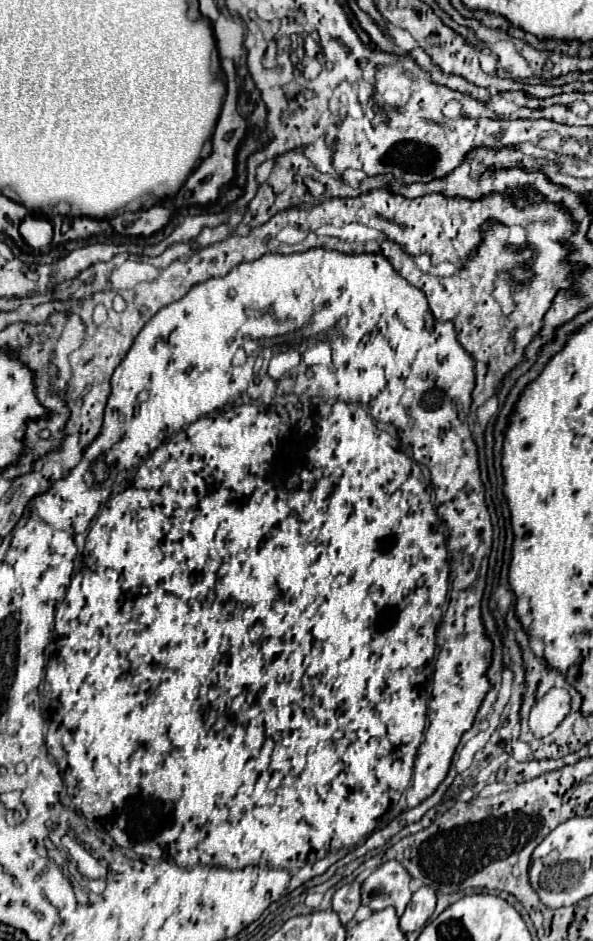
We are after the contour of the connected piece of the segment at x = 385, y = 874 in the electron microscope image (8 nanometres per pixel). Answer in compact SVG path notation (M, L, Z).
M384 862L362 882L362 906L368 906L372 912L394 906L396 914L402 916L406 904L412 898L410 880L410 874L404 870L404 866L400 866L400 862Z

